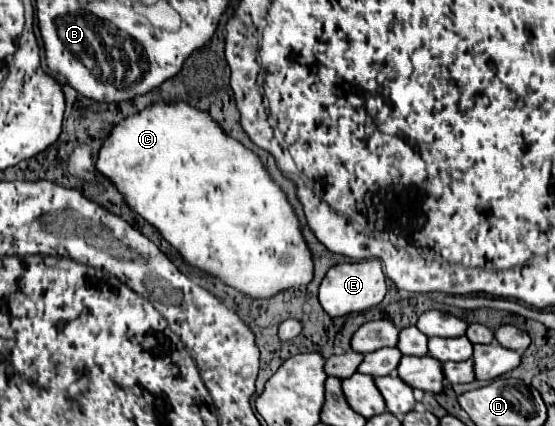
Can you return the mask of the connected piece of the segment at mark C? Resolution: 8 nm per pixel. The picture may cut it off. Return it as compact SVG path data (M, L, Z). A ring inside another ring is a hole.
M159 101L159 103L151 103L149 107L145 107L143 111L137 111L129 117L125 117L121 123L117 123L109 135L103 139L103 145L101 145L101 151L99 151L99 157L97 157L97 169L101 175L105 175L113 187L117 187L117 191L121 193L123 201L127 203L127 207L137 213L139 217L143 217L151 227L155 227L159 231L159 235L185 259L185 263L189 263L191 267L223 281L225 285L237 289L239 293L243 293L245 297L249 299L269 299L281 291L287 291L287 289L293 289L293 287L301 287L301 285L309 285L309 281L313 279L313 257L311 257L311 251L309 251L309 245L301 233L301 227L299 227L299 219L291 207L291 203L287 201L287 195L283 193L281 187L277 187L277 183L271 179L269 171L265 169L263 161L259 159L257 153L253 153L251 149L247 149L243 143L239 143L237 139L229 137L221 125L205 111L185 103L185 101L173 101L173 103L167 103L167 101Z

